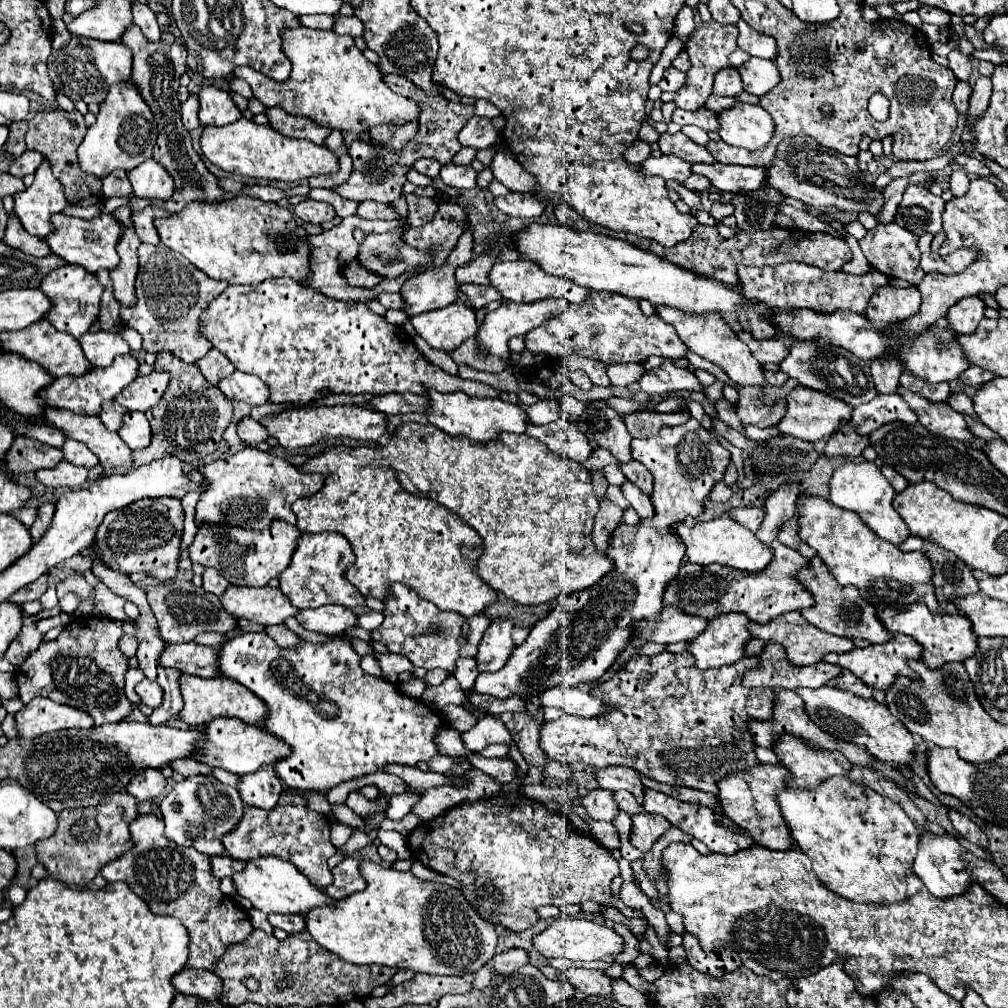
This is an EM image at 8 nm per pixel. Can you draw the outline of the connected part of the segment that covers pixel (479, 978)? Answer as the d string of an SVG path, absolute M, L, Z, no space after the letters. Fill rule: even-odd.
M482 966L474 976L476 976L476 980L472 982L472 986L482 990L482 988L486 988L486 986L492 982L492 978L496 976L496 972L494 972L490 966Z

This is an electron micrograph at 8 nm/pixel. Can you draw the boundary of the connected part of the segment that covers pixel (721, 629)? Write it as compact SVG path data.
M724 614L710 620L708 628L690 642L690 652L696 656L696 666L720 668L734 664L746 656L746 646L752 640L746 614Z

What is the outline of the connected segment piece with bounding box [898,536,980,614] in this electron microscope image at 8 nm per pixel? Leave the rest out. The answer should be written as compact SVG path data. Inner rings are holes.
M910 536L898 548L904 552L918 550L928 556L928 560L932 562L932 568L934 568L936 598L944 612L960 614L960 610L956 610L956 606L952 606L952 598L964 598L968 594L980 592L980 586L972 574L972 568L964 566L964 562L960 562L960 558L956 558L956 554L952 554L950 550L944 550L936 542L930 542L930 540L918 538L918 536Z

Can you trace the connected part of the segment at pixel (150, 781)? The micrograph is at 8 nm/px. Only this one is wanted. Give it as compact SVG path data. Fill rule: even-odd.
M142 770L140 774L136 774L136 778L132 778L132 782L126 786L126 792L132 794L138 800L148 800L148 798L156 798L164 792L168 780L162 776L160 770Z

